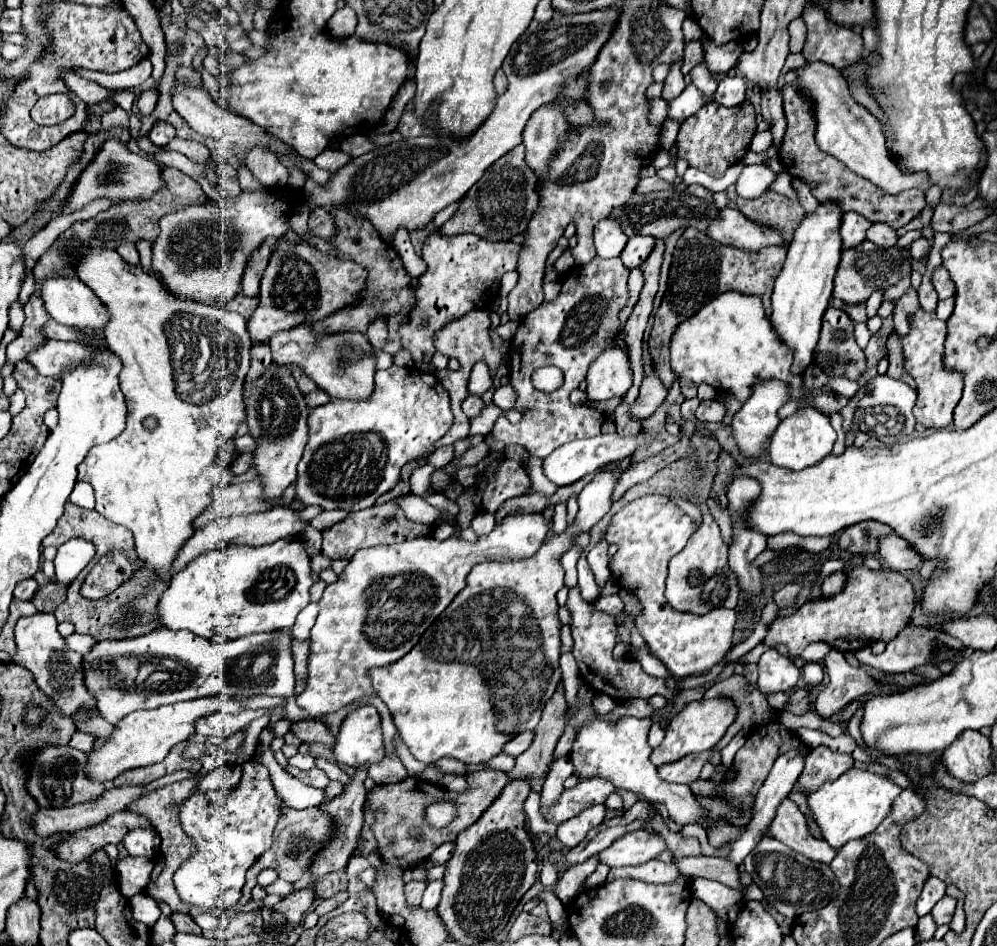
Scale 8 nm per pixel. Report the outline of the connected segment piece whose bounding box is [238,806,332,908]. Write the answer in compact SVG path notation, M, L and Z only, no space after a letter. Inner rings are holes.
M284 806L282 816L278 820L278 828L274 832L274 844L254 862L254 866L246 874L246 898L240 900L238 908L242 908L250 900L250 890L256 886L256 874L262 868L274 868L284 880L296 882L300 874L310 866L314 854L328 842L328 834L332 828L332 820L320 812L320 808L306 808L306 810L294 810ZM280 860L280 866L276 866Z

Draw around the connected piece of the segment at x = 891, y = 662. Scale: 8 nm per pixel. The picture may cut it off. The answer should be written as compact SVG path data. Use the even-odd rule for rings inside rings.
M908 624L896 638L892 638L888 642L888 646L886 646L886 650L882 654L872 654L870 648L860 648L860 650L856 650L856 656L858 656L860 664L868 664L872 668L886 670L886 672L906 672L906 670L912 670L912 668L916 668L920 664L934 664L936 668L940 668L946 674L946 672L954 670L956 662L960 662L962 658L966 658L970 652L972 650L964 648L960 640L950 638L944 632Z

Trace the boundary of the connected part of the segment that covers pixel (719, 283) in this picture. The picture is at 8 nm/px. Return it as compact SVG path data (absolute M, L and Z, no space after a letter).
M686 228L684 230L684 234L678 238L676 248L672 252L668 288L666 288L662 304L660 304L656 316L654 316L650 342L648 342L650 350L652 348L660 348L662 350L660 354L652 356L652 362L656 364L656 372L658 372L660 380L664 382L666 388L676 378L672 368L670 368L670 362L668 362L668 344L670 344L670 336L672 336L674 328L680 322L684 322L686 318L690 318L692 314L696 314L702 308L702 304L708 304L708 300L712 300L718 294L728 292L728 290L736 290L736 292L742 292L742 294L758 296L762 300L766 316L768 316L772 286L774 286L776 276L782 270L784 258L786 258L786 250L784 248L766 248L766 250L756 252L756 254L754 252L742 252L738 248L718 244L708 234L698 232L696 228Z

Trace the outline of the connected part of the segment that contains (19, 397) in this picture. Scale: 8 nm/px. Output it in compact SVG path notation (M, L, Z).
M18 388L16 392L9 398L9 401L10 401L10 406L8 411L11 414L11 416L14 417L17 414L19 414L24 408L25 395L22 392L22 390Z

